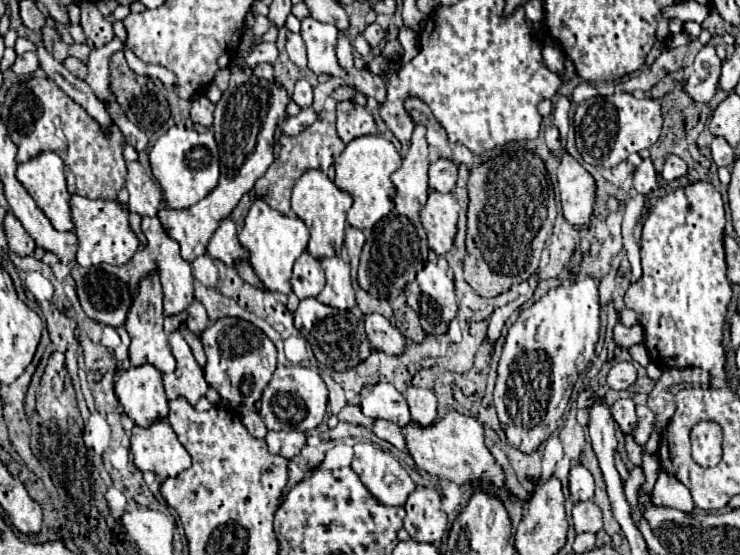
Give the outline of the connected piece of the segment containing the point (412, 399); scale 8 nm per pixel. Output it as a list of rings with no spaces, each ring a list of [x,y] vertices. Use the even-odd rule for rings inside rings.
[[[409,388],[405,392],[405,400],[411,412],[411,422],[421,426],[421,428],[429,428],[437,422],[437,398],[433,394],[433,390],[425,390],[425,388]]]

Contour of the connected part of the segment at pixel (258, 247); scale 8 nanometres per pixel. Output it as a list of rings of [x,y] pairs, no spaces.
[[[263,200],[253,202],[245,218],[245,224],[239,232],[239,242],[249,252],[249,264],[253,272],[259,276],[259,280],[269,292],[281,292],[281,294],[291,294],[289,278],[291,278],[293,262],[305,252],[307,240],[309,240],[309,230],[303,220],[299,220],[293,214],[283,216],[271,206],[267,206]]]

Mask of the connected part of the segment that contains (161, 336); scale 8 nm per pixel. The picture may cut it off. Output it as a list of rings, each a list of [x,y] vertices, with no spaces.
[[[157,274],[147,276],[137,292],[137,298],[133,300],[133,306],[129,310],[125,328],[131,336],[131,346],[129,346],[129,360],[131,366],[141,366],[141,364],[151,364],[155,366],[159,372],[173,372],[175,370],[175,358],[169,350],[169,342],[167,342],[167,334],[163,330],[163,290]]]

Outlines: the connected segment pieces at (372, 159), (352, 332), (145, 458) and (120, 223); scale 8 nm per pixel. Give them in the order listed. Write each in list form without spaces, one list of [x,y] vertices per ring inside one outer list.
[[[361,136],[355,138],[353,142],[347,144],[345,152],[335,160],[335,184],[351,194],[353,206],[347,212],[347,222],[353,228],[367,230],[373,228],[389,210],[393,208],[391,194],[393,194],[393,184],[391,184],[391,174],[401,166],[401,156],[395,150],[395,146],[389,140],[383,140],[381,136]]]
[[[315,298],[303,300],[299,304],[299,308],[295,310],[295,328],[311,344],[311,350],[313,350],[317,362],[335,372],[343,372],[343,370],[359,366],[373,352],[373,348],[367,342],[367,336],[361,328],[361,320],[349,320],[347,310],[337,310],[337,308],[325,306],[321,302],[317,302]]]
[[[167,420],[153,422],[147,428],[135,426],[131,430],[133,464],[141,472],[153,472],[159,480],[173,478],[191,466],[189,452],[181,446]]]
[[[73,194],[71,196],[71,212],[75,222],[75,234],[79,238],[79,252],[77,262],[81,266],[93,266],[93,264],[125,264],[133,258],[137,252],[139,240],[133,236],[129,228],[129,214],[117,200],[91,200]]]

